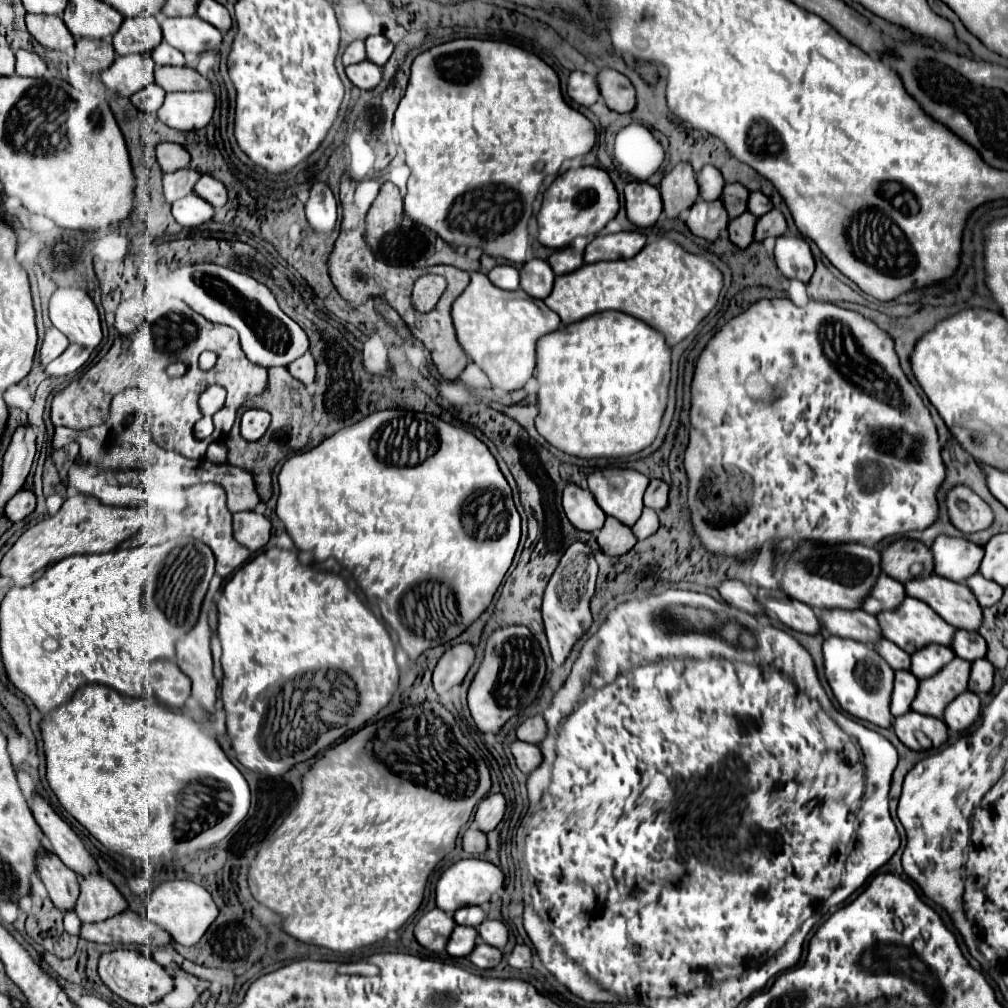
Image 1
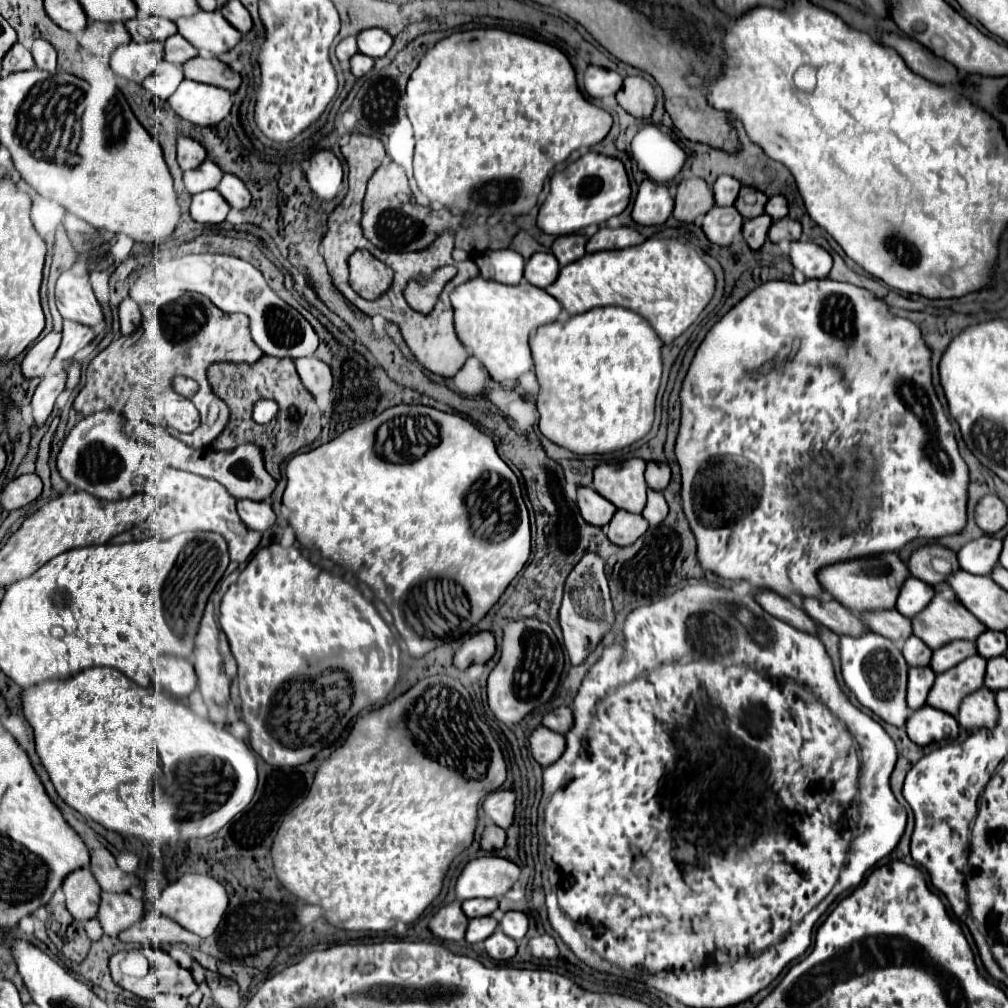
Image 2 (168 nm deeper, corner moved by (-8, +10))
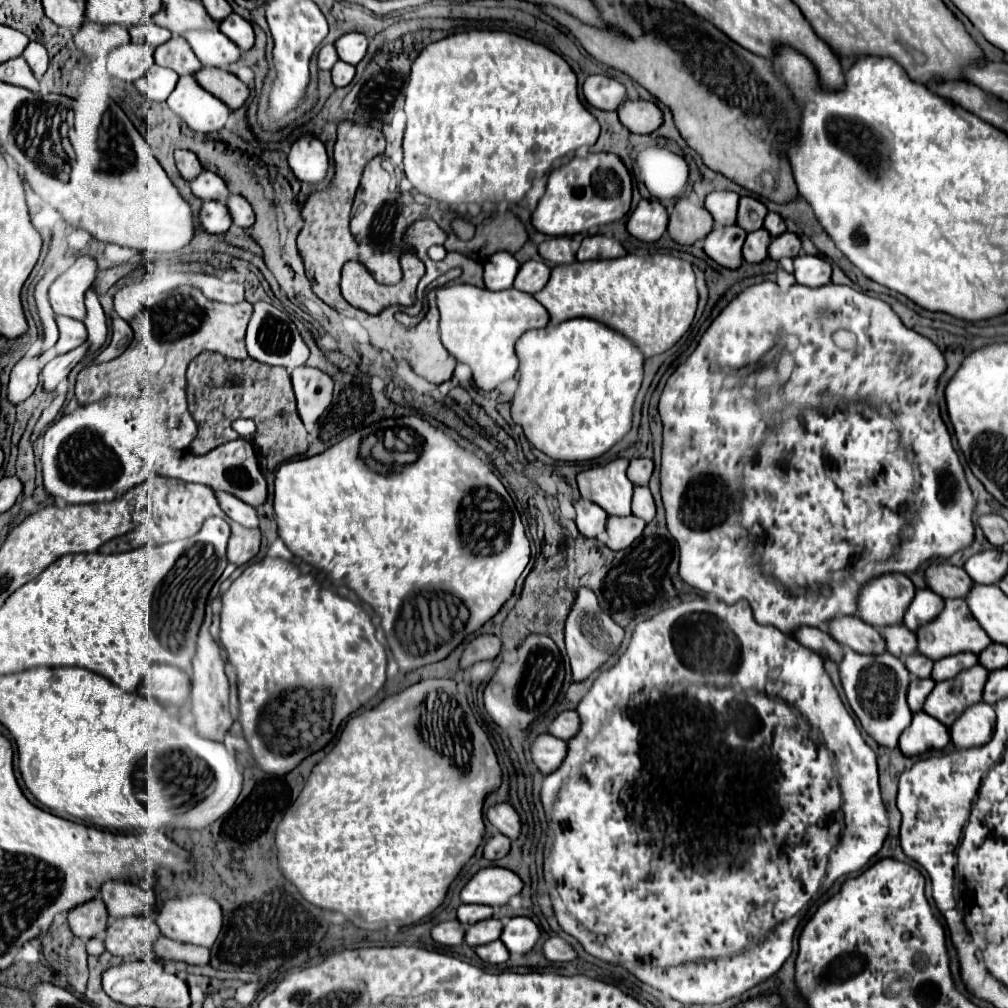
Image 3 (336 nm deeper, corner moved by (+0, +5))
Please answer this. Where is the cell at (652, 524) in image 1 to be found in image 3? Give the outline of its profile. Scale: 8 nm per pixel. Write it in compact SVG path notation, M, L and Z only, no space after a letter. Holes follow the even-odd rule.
M635 486L633 492L633 516L643 518L645 522L653 520L655 516L655 502L647 486Z

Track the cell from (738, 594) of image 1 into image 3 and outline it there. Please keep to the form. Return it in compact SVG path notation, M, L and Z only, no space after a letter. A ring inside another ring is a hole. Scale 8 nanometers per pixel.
M801 626L801 628L797 628L797 630L793 632L793 638L795 638L799 644L803 644L803 646L815 650L815 652L821 654L823 658L831 658L831 660L835 660L835 662L841 660L843 648L841 648L827 632L819 630L819 628Z

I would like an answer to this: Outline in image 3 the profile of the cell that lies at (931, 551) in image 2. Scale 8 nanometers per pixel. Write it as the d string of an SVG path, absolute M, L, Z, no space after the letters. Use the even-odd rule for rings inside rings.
M939 562L925 570L925 584L941 598L963 598L973 586L973 580L963 568L949 562Z

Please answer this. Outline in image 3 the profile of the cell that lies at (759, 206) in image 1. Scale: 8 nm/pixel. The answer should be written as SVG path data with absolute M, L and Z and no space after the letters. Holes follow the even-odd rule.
M769 212L767 216L765 216L765 230L769 230L769 234L771 236L779 236L779 234L783 234L787 228L785 228L785 222L783 222L783 218L777 214L777 212Z

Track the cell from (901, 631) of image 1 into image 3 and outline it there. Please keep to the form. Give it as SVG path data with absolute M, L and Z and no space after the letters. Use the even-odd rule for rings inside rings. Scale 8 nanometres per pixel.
M947 598L941 614L935 620L921 626L915 634L917 634L917 650L919 650L919 654L929 656L931 660L939 660L939 658L951 656L951 654L959 654L959 652L979 654L991 642L987 632L977 624L977 620L971 616L967 604L961 598Z

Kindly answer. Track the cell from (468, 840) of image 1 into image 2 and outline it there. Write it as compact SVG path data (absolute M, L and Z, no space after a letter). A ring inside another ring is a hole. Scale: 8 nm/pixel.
M489 823L489 825L485 825L483 835L481 835L481 849L483 851L491 851L491 853L499 851L499 849L503 849L505 839L507 839L505 831L501 827Z

